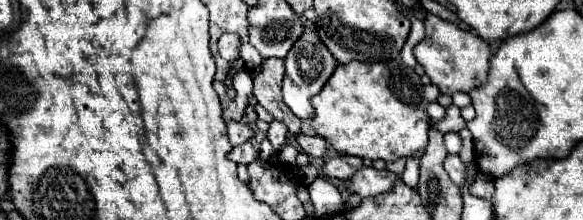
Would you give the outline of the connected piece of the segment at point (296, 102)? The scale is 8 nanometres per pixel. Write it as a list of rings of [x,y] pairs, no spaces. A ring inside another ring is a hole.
[[[305,21],[305,33],[301,39],[291,47],[289,55],[285,57],[285,79],[283,79],[283,99],[285,105],[299,117],[299,119],[311,119],[313,117],[313,105],[311,97],[319,93],[319,89],[327,83],[331,73],[335,71],[337,61],[329,53],[329,49],[321,43],[321,39],[313,33],[311,21]]]

